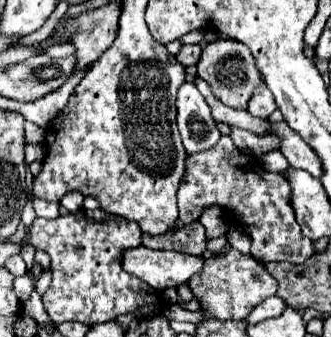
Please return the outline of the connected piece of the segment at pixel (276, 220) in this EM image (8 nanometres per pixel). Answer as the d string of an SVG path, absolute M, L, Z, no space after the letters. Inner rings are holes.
M221 137L219 143L197 155L187 157L187 169L181 179L177 197L179 197L179 219L175 227L183 227L199 219L201 211L209 205L221 205L229 209L237 221L245 227L251 237L251 255L257 261L289 261L305 263L313 253L313 241L301 235L297 227L293 207L291 207L291 187L285 175L267 173L257 169L257 173L241 173L240 167L250 168L250 157L243 155L231 141L231 137ZM239 171L239 173L237 173Z

